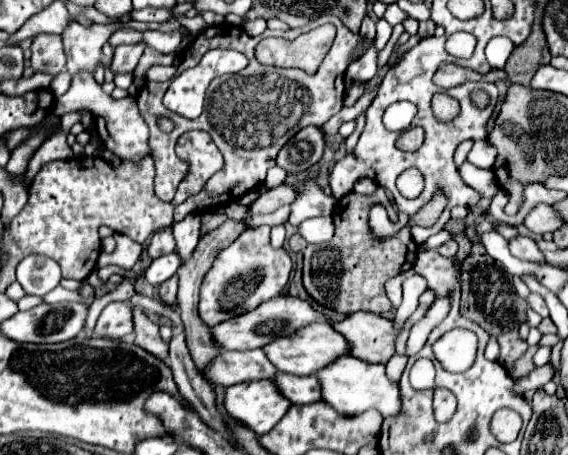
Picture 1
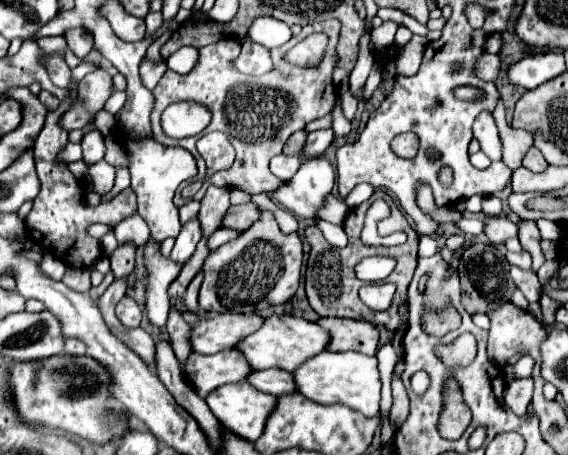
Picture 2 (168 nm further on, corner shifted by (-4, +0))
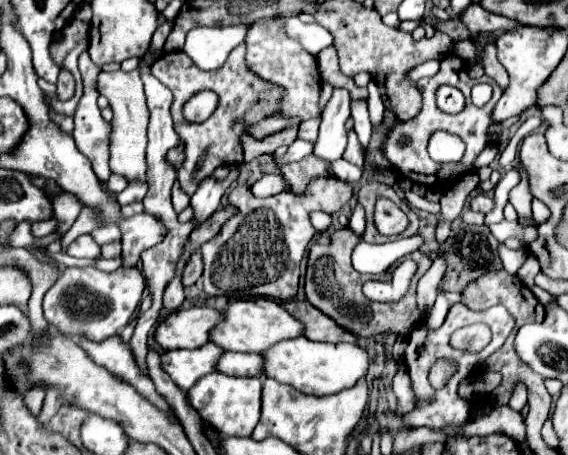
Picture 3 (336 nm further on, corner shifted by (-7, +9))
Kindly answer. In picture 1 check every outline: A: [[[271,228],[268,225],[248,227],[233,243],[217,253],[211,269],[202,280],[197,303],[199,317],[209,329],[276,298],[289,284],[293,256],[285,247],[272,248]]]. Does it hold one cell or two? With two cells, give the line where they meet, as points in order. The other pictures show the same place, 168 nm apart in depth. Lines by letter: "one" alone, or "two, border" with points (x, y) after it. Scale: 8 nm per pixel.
A: one

